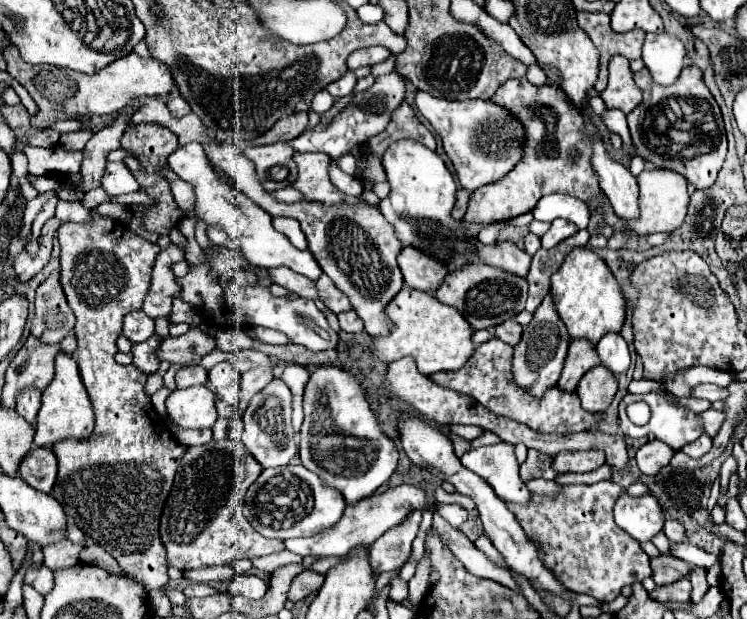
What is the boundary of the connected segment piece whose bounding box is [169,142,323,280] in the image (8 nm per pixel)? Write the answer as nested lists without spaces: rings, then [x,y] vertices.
[[[189,142],[185,146],[179,146],[169,156],[169,166],[179,174],[179,178],[193,184],[195,196],[197,196],[197,214],[205,220],[205,224],[223,226],[227,230],[227,234],[239,242],[243,256],[251,264],[263,266],[263,268],[285,266],[285,268],[291,268],[293,272],[299,272],[299,274],[311,278],[311,280],[317,280],[323,274],[321,268],[317,266],[317,260],[313,258],[313,254],[309,254],[309,250],[297,250],[285,234],[281,234],[273,228],[271,216],[265,210],[261,210],[245,194],[241,194],[233,186],[233,182],[225,184],[219,180],[219,176],[213,172],[211,162],[205,156],[205,150],[199,142]]]

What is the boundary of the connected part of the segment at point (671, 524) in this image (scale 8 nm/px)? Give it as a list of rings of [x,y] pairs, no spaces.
[[[667,520],[663,532],[665,532],[665,536],[667,536],[671,542],[685,542],[685,528],[683,528],[683,524],[677,522],[677,520]]]

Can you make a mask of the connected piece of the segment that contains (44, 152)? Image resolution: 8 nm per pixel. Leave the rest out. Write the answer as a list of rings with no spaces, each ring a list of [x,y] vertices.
[[[15,142],[13,146],[17,152],[27,154],[28,172],[33,175],[47,175],[50,173],[75,174],[80,171],[83,160],[82,151],[55,148],[31,147],[23,142]]]

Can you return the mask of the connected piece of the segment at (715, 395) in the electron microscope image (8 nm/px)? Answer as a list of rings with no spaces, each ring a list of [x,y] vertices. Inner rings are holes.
[[[701,384],[701,386],[697,386],[693,396],[695,398],[705,398],[709,402],[715,402],[715,400],[725,400],[729,396],[729,390],[713,386],[713,384]]]

